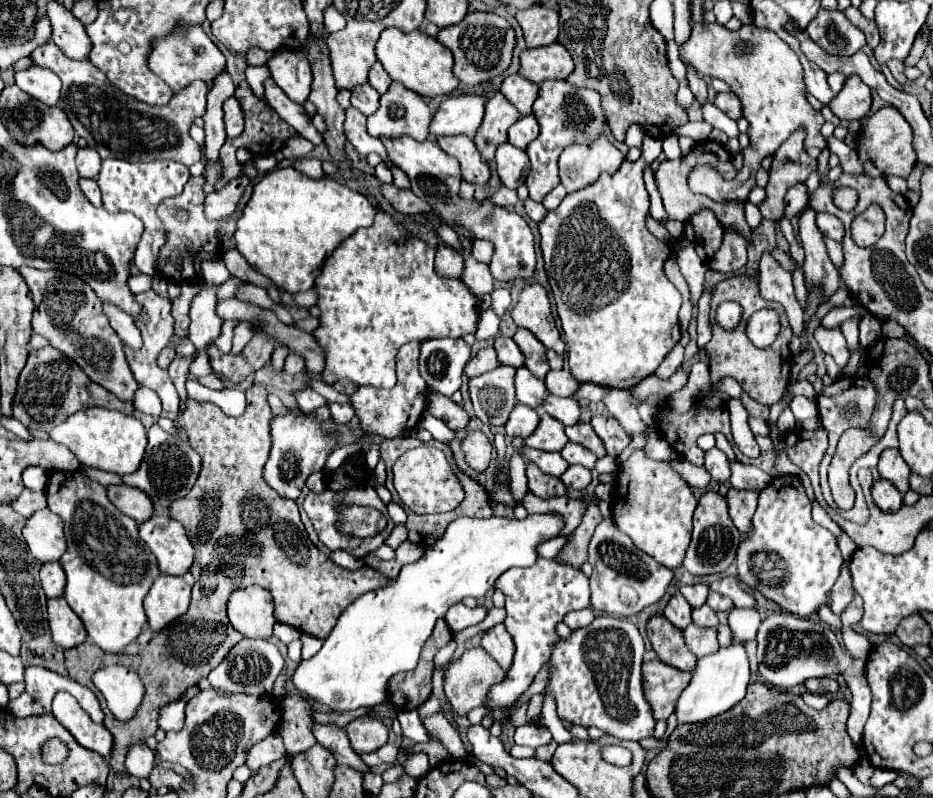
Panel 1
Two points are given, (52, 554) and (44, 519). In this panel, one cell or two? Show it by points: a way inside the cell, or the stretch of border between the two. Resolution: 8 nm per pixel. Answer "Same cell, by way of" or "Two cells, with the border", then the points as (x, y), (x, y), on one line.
Same cell, by way of (49, 537)

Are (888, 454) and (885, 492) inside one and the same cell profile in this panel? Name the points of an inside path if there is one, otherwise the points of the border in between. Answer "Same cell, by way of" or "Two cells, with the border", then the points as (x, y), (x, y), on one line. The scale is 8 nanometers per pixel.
Two cells, with the border (877, 477), (887, 479), (888, 482), (891, 482), (893, 485), (895, 485), (895, 487), (897, 487), (897, 489), (903, 494)

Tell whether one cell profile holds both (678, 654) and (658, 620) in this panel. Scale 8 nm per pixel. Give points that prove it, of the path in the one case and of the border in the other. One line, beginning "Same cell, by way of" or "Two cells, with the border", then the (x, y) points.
Same cell, by way of (660, 632)

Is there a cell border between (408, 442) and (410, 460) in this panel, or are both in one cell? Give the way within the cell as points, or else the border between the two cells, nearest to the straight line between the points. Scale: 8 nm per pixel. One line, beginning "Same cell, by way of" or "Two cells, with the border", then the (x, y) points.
Two cells, with the border (402, 504), (401, 498), (394, 487), (392, 468), (396, 460), (406, 451), (418, 448), (422, 444)

